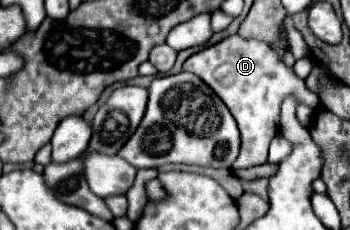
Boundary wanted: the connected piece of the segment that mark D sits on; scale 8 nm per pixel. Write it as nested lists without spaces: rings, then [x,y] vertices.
[[[229,35],[223,41],[191,55],[183,63],[183,71],[191,71],[201,77],[235,117],[241,131],[241,153],[233,163],[235,171],[267,163],[267,149],[271,139],[279,133],[279,109],[287,95],[293,93],[301,99],[301,103],[311,107],[317,107],[319,103],[317,95],[305,87],[305,81],[295,75],[293,67],[287,67],[279,53],[259,39]]]

